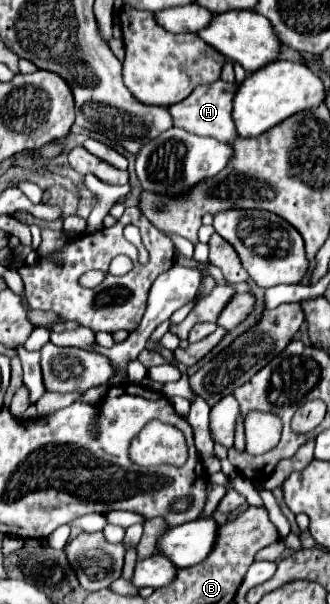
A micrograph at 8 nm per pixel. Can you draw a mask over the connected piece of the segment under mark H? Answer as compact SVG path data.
M216 80L214 84L204 84L198 86L184 102L172 104L168 106L168 112L172 116L174 126L188 130L190 134L198 134L198 136L212 136L218 138L220 142L232 142L238 138L234 122L232 122L232 98L236 94L238 84L228 84L222 80Z

